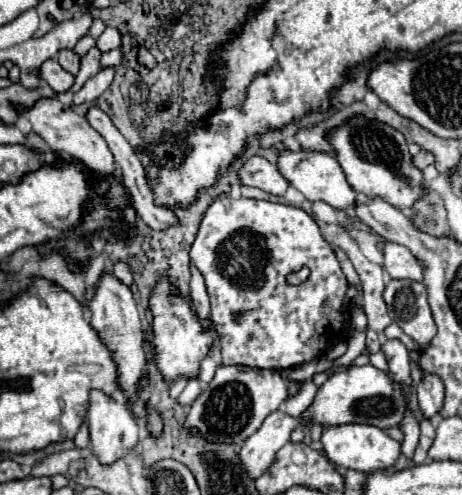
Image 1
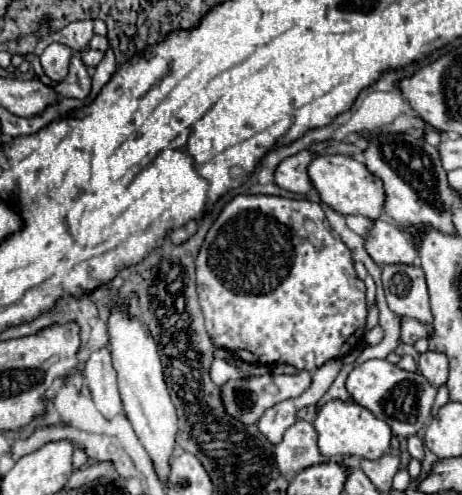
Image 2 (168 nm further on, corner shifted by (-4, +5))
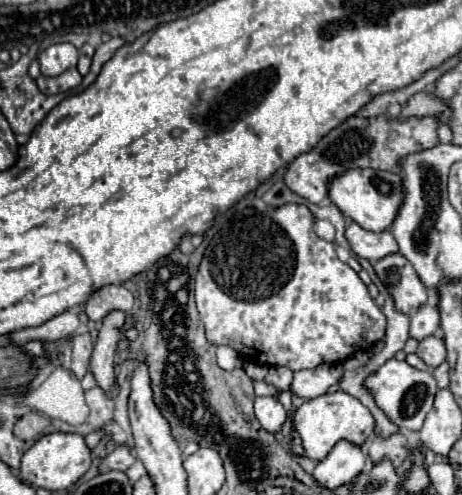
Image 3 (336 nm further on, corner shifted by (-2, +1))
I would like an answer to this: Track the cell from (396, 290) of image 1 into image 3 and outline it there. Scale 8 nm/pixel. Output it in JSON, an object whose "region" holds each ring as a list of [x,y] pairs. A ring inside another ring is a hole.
{"region":[[[394,253],[378,259],[374,263],[374,271],[392,295],[398,311],[412,313],[428,301],[428,291],[424,283],[404,255]]]}

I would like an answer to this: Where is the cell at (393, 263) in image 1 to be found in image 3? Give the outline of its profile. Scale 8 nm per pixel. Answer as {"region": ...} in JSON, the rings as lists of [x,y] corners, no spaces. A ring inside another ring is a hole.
{"region":[[[350,223],[344,231],[348,243],[350,243],[350,249],[358,255],[358,257],[364,257],[368,259],[370,263],[390,255],[390,253],[396,253],[398,251],[398,245],[396,245],[396,239],[392,237],[390,231],[382,231],[382,233],[372,233],[372,231],[366,231],[362,229],[358,223]]]}

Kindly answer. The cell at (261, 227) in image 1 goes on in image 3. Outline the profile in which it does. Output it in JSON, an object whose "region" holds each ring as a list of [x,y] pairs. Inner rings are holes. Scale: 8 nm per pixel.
{"region":[[[282,205],[278,209],[264,211],[264,213],[260,213],[256,209],[244,209],[244,211],[236,213],[228,223],[224,223],[222,229],[214,235],[214,239],[210,241],[210,245],[204,253],[204,259],[198,267],[198,273],[196,273],[196,305],[200,311],[202,323],[206,327],[206,337],[214,345],[228,345],[228,347],[236,349],[250,363],[260,363],[260,365],[268,365],[268,367],[282,365],[292,371],[300,371],[300,369],[314,369],[320,363],[340,363],[340,361],[352,357],[356,351],[370,349],[378,341],[384,339],[386,317],[384,317],[382,309],[374,303],[374,299],[368,293],[368,287],[362,283],[358,273],[354,269],[350,269],[350,265],[346,265],[338,259],[336,245],[316,237],[314,229],[312,229],[312,221],[314,221],[314,215],[304,205]]]}

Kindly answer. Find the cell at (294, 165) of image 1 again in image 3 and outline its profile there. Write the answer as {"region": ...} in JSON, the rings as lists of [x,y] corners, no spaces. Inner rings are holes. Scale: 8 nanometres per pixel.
{"region":[[[350,169],[344,175],[338,175],[330,181],[332,203],[368,231],[388,231],[392,221],[398,215],[398,207],[404,199],[404,187],[398,173],[376,171],[376,169]]]}

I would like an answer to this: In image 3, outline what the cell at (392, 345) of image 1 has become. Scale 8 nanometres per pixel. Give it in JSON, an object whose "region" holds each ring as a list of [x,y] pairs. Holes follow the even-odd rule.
{"region":[[[430,301],[422,307],[418,307],[418,311],[412,311],[410,337],[420,341],[428,335],[434,335],[438,327],[440,327],[440,307],[436,301]]]}

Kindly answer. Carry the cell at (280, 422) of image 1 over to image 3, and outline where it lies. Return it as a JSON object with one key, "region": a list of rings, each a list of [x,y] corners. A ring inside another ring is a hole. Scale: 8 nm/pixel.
{"region":[[[256,397],[254,411],[256,411],[256,417],[262,423],[262,427],[270,433],[276,433],[282,427],[282,423],[286,421],[286,409],[274,397]]]}

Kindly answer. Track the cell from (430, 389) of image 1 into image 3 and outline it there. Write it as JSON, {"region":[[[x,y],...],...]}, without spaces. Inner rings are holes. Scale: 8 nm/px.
{"region":[[[430,335],[430,337],[426,337],[426,339],[422,339],[418,343],[416,355],[420,359],[424,359],[434,369],[434,367],[438,367],[446,359],[446,347],[444,347],[444,343],[442,343],[440,337]]]}

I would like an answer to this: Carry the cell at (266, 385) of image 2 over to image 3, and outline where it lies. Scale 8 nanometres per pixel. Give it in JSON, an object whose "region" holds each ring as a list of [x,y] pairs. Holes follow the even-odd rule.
{"region":[[[322,363],[314,369],[296,371],[292,381],[292,393],[304,399],[314,399],[318,395],[328,393],[332,385],[338,385],[342,375],[344,375],[342,363]]]}

